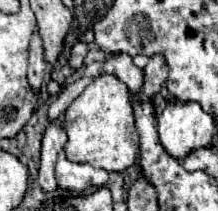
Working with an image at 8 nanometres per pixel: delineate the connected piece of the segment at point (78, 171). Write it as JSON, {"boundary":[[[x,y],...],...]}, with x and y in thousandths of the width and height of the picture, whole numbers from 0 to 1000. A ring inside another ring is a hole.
{"boundary":[[[271,725],[261,782],[252,782],[252,839],[271,886],[307,905],[390,905],[408,886],[463,886],[491,867],[500,820],[482,801],[436,801],[408,773],[335,773],[298,744],[298,725]]]}

